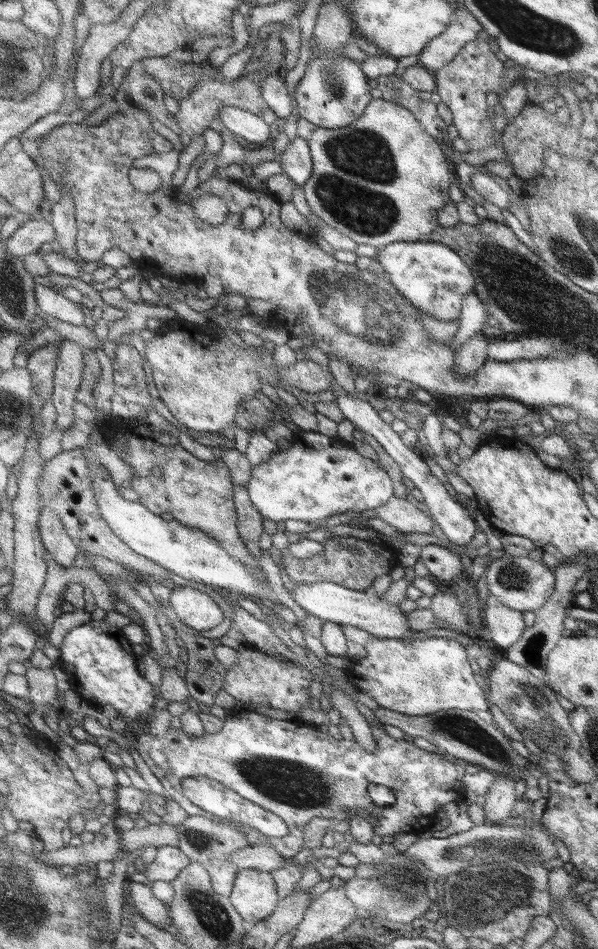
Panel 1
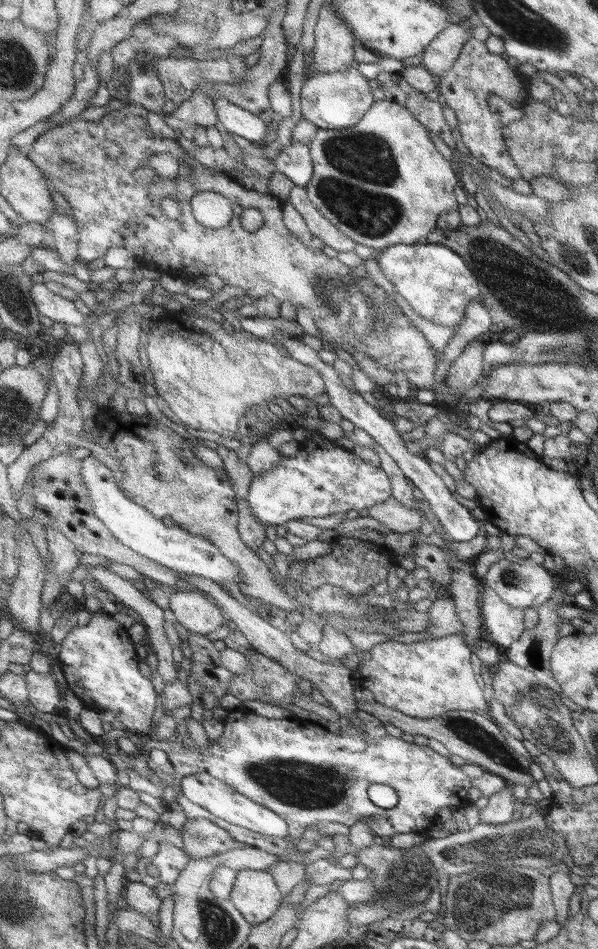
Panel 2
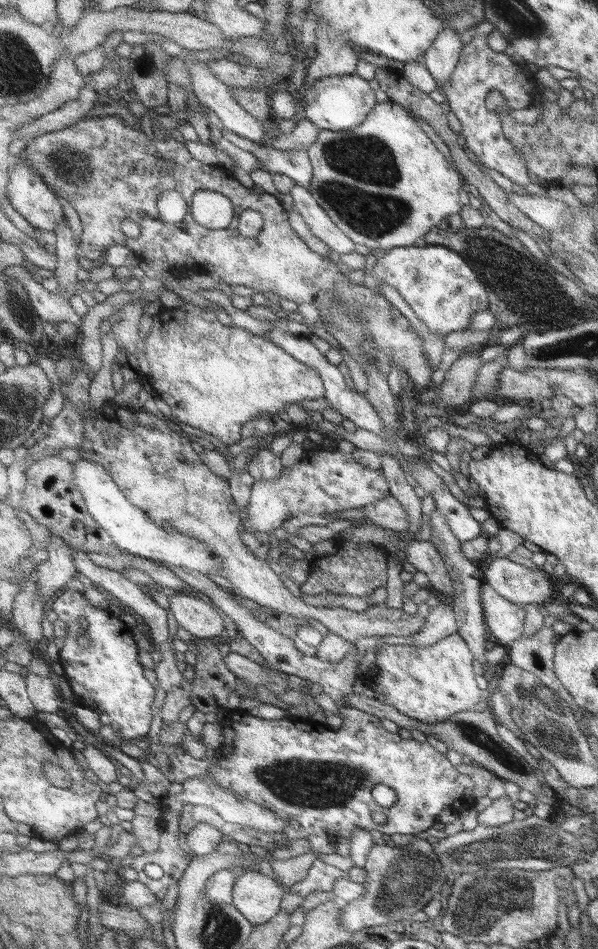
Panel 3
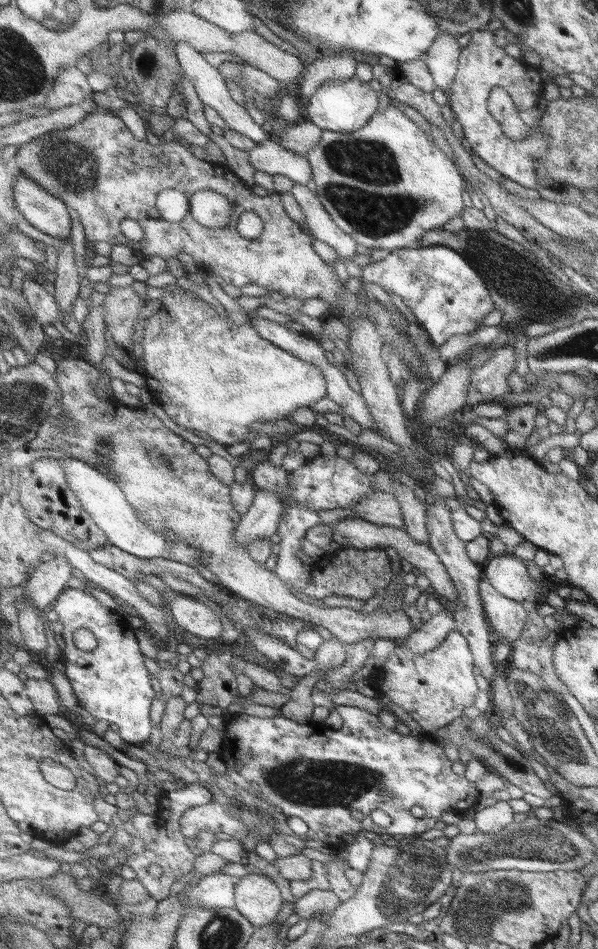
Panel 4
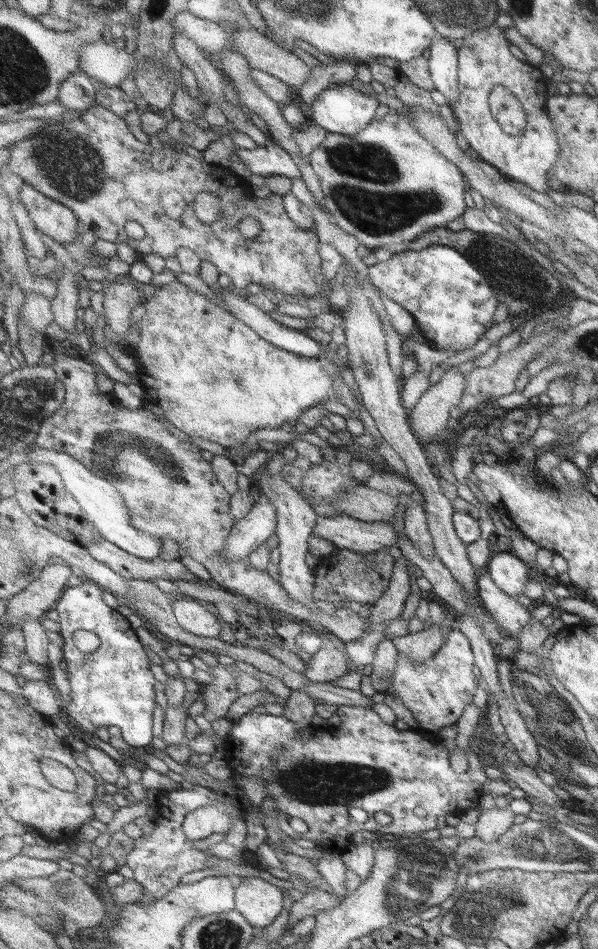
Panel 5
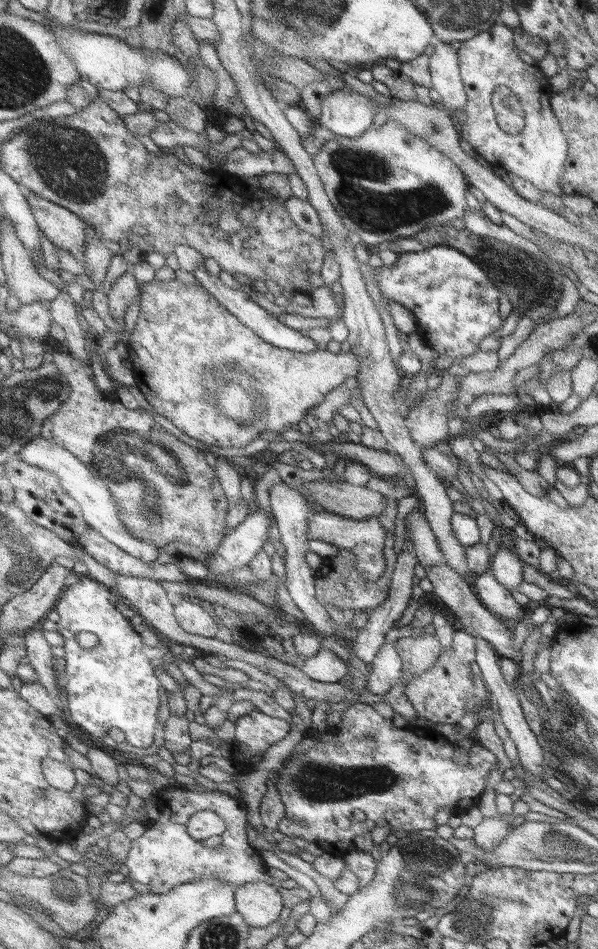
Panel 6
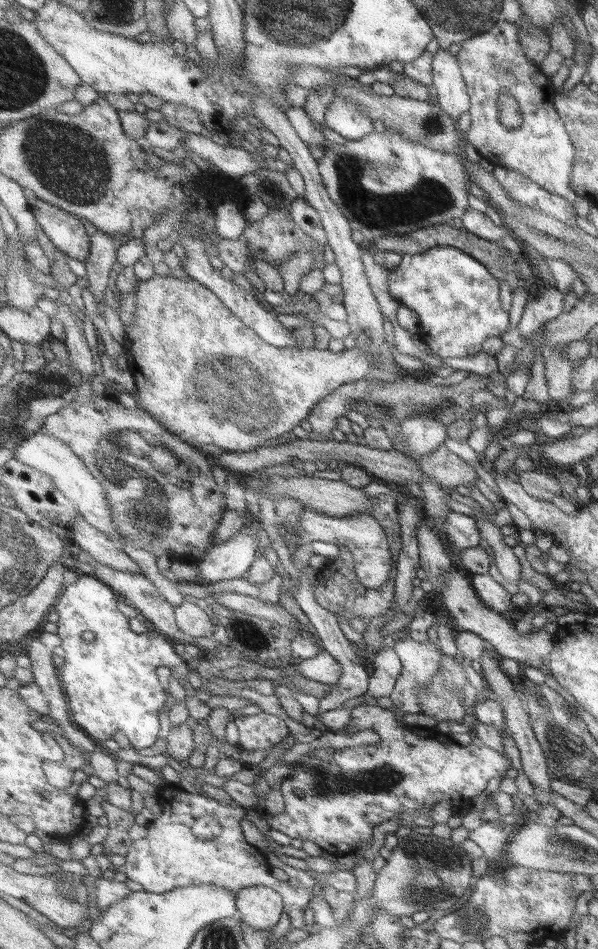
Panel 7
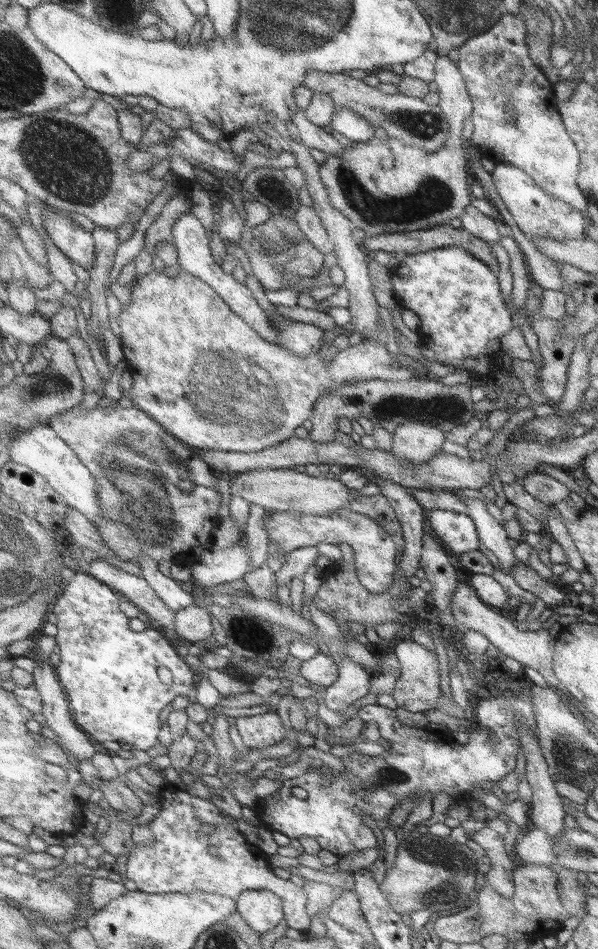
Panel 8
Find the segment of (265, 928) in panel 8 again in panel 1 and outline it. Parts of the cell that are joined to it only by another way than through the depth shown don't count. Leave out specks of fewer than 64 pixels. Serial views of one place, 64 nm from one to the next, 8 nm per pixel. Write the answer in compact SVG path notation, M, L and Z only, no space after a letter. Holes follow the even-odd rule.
M255 869L238 870L229 897L237 913L249 925L272 916L281 900L272 873Z

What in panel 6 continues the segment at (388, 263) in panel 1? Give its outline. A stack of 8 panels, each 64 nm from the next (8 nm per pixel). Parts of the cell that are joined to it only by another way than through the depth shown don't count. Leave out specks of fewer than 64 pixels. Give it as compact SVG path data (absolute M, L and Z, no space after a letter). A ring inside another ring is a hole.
M441 245L421 252L400 254L393 265L379 267L378 288L389 301L409 308L418 320L423 338L441 357L458 360L478 350L480 340L499 330L504 318L500 316L500 297L502 291L488 280L487 273L479 264L460 249Z

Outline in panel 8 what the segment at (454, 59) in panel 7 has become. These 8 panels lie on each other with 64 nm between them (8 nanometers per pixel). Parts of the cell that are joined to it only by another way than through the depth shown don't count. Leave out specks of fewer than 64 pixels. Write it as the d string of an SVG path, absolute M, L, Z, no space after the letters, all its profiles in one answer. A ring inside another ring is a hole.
M447 55L437 59L434 82L451 129L450 140L439 153L405 145L396 138L373 138L330 156L320 166L320 176L334 206L352 221L354 228L364 231L367 239L446 225L473 206L475 175L469 168L468 149L463 148L463 122L472 111L469 91L460 68Z

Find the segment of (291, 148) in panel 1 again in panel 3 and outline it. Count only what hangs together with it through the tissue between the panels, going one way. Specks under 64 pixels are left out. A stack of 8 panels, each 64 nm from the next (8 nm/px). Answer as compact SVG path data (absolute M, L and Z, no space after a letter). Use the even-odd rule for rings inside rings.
M258 143L253 152L269 174L283 174L289 176L298 186L310 187L314 167L308 150L281 151L271 144Z

